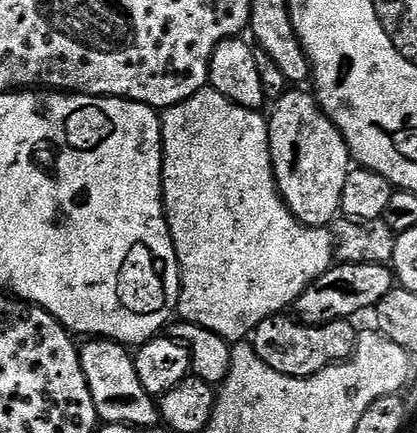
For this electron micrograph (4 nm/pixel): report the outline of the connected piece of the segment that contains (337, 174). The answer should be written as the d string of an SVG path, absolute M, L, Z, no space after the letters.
M288 89L279 99L273 100L274 112L269 112L270 156L274 166L274 179L282 200L290 207L290 212L309 227L329 228L339 218L342 210L344 181L352 169L350 150L338 127L322 112L317 98L306 89Z

